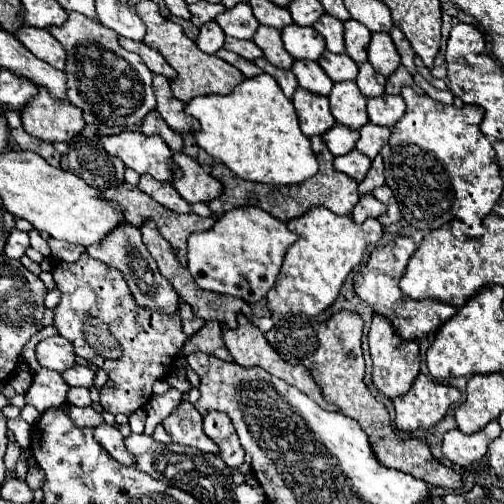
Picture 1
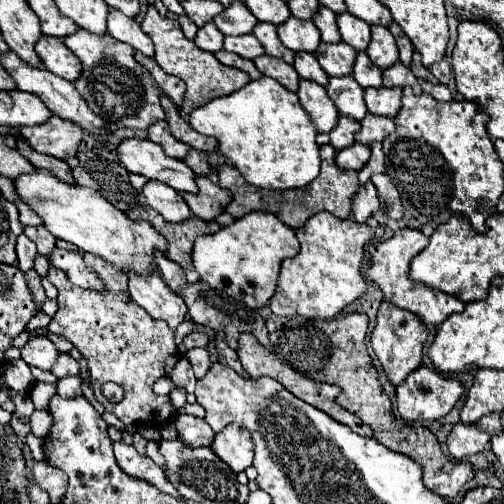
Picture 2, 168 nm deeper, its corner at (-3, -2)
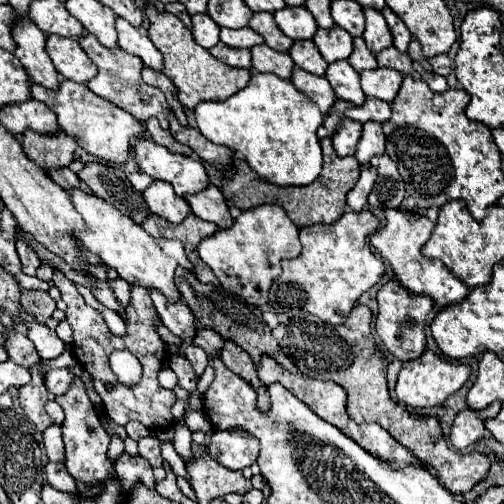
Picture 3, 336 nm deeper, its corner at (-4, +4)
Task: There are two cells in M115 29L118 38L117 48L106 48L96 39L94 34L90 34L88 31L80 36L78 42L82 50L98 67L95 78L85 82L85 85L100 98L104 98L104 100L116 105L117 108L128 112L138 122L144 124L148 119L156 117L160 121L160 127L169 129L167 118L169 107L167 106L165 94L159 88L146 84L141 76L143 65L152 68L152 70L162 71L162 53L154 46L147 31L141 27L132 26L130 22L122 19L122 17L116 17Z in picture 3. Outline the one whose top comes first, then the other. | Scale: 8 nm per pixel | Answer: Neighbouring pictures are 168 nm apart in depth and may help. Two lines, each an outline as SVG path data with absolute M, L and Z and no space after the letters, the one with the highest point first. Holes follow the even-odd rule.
M116 17L115 29L117 31L119 48L139 56L143 65L146 65L147 68L162 71L162 53L154 46L147 31L141 27L132 26L130 22L122 19L122 17Z
M88 31L80 36L78 42L88 58L98 67L95 78L85 82L90 91L116 105L117 108L125 110L140 123L144 124L148 119L156 117L160 121L160 127L169 129L167 118L169 107L167 106L165 94L159 88L146 84L146 81L142 79L143 62L139 56L135 56L133 53L119 47L106 48L96 39L94 34L90 34Z

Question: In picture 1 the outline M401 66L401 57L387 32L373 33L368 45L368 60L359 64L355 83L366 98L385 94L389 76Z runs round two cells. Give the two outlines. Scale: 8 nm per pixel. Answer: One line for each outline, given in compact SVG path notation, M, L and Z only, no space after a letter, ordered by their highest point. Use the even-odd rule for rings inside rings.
M387 32L373 33L368 45L368 60L386 79L401 66L401 57Z
M367 61L359 64L358 77L355 78L358 89L366 98L378 98L385 94L387 79L376 72L372 64Z

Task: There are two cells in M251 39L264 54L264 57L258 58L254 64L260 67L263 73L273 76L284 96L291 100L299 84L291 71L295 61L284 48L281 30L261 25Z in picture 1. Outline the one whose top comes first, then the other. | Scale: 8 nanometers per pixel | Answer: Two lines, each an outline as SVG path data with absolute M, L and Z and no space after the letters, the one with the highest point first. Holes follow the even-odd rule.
M261 25L251 39L260 47L268 63L286 70L292 69L295 61L284 48L281 30Z
M261 57L254 61L256 67L260 67L261 71L265 74L269 74L276 79L276 82L280 85L280 89L284 96L291 100L294 92L299 88L298 80L291 70L278 68L272 63L268 63L268 60Z

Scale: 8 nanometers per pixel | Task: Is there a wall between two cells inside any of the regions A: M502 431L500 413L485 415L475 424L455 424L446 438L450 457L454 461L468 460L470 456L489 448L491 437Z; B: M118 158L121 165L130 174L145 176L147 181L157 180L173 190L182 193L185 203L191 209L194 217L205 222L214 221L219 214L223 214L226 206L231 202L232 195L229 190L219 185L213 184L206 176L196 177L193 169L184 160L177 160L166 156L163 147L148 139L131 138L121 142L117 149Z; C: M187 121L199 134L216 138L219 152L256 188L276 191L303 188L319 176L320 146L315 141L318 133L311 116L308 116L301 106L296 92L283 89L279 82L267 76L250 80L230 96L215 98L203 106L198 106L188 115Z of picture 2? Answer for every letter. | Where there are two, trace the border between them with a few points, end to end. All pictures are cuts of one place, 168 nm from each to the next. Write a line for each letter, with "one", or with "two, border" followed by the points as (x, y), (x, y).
A: one
B: two, border (196, 177), (195, 183), (198, 192), (182, 193)
C: one

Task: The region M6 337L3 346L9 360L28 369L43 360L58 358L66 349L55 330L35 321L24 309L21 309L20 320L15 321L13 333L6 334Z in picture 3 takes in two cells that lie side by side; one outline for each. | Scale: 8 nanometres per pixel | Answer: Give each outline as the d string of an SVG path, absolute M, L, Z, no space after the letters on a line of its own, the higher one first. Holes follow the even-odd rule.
M21 309L20 320L28 327L28 338L34 343L42 361L58 358L65 351L64 342L58 338L55 330L50 330L48 326L35 321L24 309Z
M22 320L15 321L13 333L6 334L7 340L4 343L9 360L16 364L24 365L25 368L42 363L42 358L34 347L34 343L28 338L28 327Z

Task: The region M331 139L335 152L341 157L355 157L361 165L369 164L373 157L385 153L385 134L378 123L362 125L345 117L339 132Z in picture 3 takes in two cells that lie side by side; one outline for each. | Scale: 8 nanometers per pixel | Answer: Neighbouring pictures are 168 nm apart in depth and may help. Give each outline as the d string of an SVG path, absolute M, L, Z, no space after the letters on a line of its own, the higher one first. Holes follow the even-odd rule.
M345 117L339 132L331 137L335 152L341 157L355 157L356 147L362 138L362 132L363 125L361 122L355 122L355 120L349 120Z
M369 122L363 125L362 138L358 141L355 158L361 165L369 164L375 156L385 153L385 134L382 125Z

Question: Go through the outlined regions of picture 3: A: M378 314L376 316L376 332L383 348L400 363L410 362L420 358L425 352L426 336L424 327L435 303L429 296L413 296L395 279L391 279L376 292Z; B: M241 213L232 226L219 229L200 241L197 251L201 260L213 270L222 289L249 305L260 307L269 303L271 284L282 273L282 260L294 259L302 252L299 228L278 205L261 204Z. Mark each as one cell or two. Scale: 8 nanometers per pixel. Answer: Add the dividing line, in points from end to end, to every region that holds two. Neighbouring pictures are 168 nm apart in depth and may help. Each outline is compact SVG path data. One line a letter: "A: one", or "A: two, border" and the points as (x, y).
A: one
B: one

